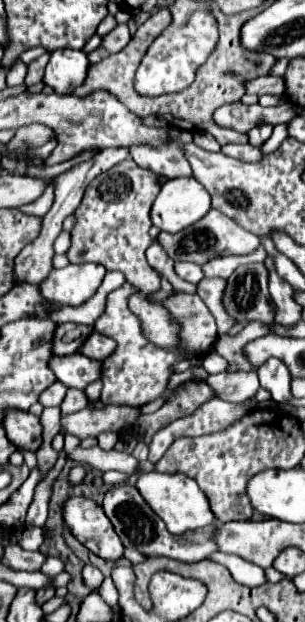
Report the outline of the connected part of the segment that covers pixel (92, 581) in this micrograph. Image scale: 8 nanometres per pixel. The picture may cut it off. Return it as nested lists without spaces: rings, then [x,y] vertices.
[[[86,565],[84,571],[82,571],[82,575],[84,575],[84,583],[86,583],[90,589],[98,587],[98,585],[102,583],[102,579],[104,579],[102,573],[100,573],[100,569],[94,567],[94,565]]]

